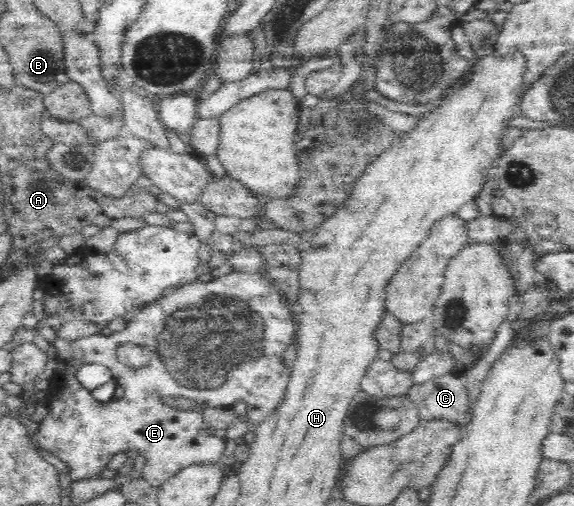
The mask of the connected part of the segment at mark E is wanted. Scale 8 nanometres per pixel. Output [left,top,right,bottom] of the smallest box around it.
[32,272,299,487]

